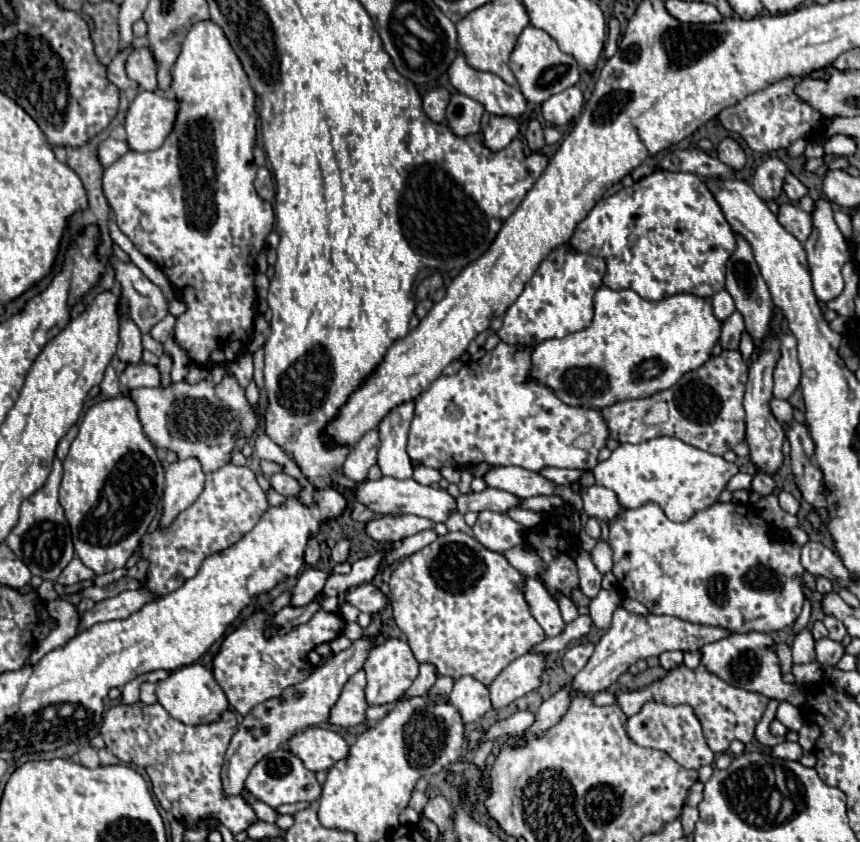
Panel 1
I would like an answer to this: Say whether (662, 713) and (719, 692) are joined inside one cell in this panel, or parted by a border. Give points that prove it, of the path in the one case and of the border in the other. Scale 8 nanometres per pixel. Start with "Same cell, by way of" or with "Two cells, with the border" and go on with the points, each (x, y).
Two cells, with the border (635, 714), (650, 700), (657, 700), (662, 702), (662, 704), (669, 705), (688, 704), (688, 706), (694, 709), (694, 714), (700, 720), (703, 728)

